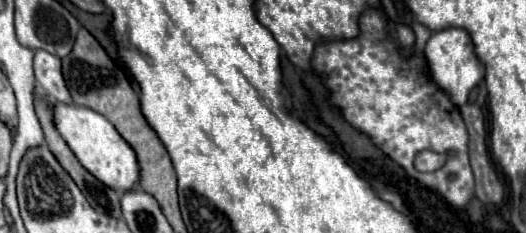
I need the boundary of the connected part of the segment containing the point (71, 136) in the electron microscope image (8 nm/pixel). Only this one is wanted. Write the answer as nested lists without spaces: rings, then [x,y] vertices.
[[[55,104],[55,126],[59,134],[65,138],[69,148],[75,152],[77,160],[105,186],[113,188],[115,192],[133,190],[139,184],[139,162],[135,150],[129,146],[127,140],[115,130],[115,126],[101,116],[83,106],[67,106]]]

